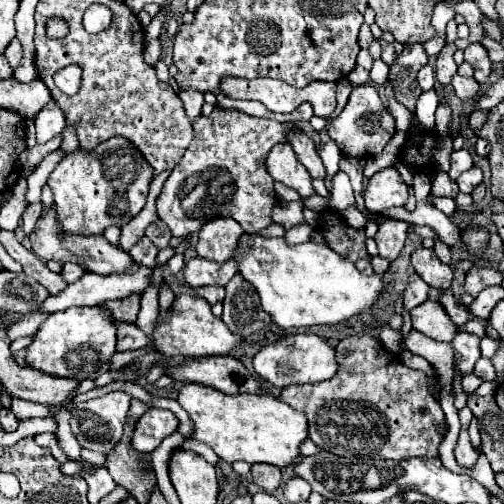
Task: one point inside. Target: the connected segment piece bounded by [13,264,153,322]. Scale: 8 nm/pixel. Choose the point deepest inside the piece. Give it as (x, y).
(90, 289)

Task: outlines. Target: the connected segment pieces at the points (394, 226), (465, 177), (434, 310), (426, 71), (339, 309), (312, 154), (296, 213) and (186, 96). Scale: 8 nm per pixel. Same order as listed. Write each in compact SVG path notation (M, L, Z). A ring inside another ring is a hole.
M387 220L383 224L379 224L377 230L377 246L379 246L379 256L393 262L401 250L403 250L403 242L407 238L407 222L399 222L399 220Z
M473 166L471 170L463 172L463 174L457 178L459 190L461 190L461 192L467 192L467 194L471 194L481 182L483 182L483 172L481 172L479 166Z
M427 300L413 308L411 322L415 330L439 342L451 342L451 338L457 334L457 326L451 322L449 314L443 310L443 306L439 306L439 302Z
M425 64L425 66L419 70L419 74L417 74L417 82L419 82L419 86L421 86L423 92L435 88L435 72L433 72L433 68L431 68L429 64Z
M255 236L251 252L239 260L239 272L257 288L263 310L267 310L281 328L331 326L345 322L355 314L373 308L383 290L381 274L361 274L349 260L341 258L331 248L313 242L287 246L283 244L283 238Z
M289 134L289 142L295 150L295 154L299 156L299 162L307 168L307 172L313 176L313 178L325 178L325 166L315 150L315 144L313 140L309 140L305 134Z
M295 200L295 202L277 202L273 214L273 222L281 224L285 230L299 226L305 222L303 218L303 200Z
M181 90L179 98L185 106L185 112L189 116L189 120L193 122L197 116L201 116L201 106L203 106L203 94L197 90Z

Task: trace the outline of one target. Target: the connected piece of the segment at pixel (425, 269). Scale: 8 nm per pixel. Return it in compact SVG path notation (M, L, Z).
M419 248L417 252L411 254L411 264L415 268L415 272L433 288L443 288L447 290L453 278L453 270L451 266L443 264L435 250L427 250L427 248Z

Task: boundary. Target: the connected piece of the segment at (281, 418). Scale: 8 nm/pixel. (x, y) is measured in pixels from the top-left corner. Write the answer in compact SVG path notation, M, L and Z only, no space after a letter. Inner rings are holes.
M189 382L179 390L177 402L193 420L189 440L207 444L221 460L229 464L245 460L249 464L265 462L281 468L299 460L299 444L307 438L307 418L303 412L293 410L273 396L227 396L215 388Z

